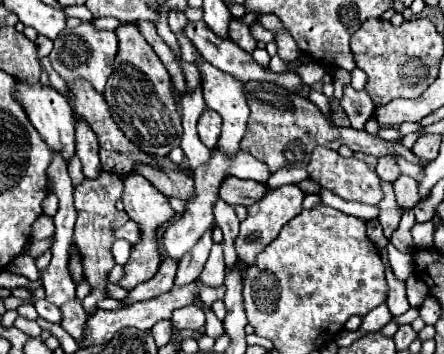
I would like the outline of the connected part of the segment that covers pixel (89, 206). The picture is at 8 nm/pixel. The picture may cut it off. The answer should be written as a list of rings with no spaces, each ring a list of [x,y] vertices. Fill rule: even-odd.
[[[100,173],[100,179],[84,179],[84,183],[80,183],[80,187],[74,189],[74,207],[78,211],[78,219],[76,219],[76,227],[74,227],[74,245],[78,247],[80,255],[82,255],[82,265],[84,265],[84,275],[86,281],[92,285],[92,293],[82,301],[84,311],[88,311],[90,315],[94,315],[98,311],[96,303],[106,299],[104,297],[104,287],[106,287],[106,275],[108,271],[114,267],[112,261],[112,243],[114,243],[114,229],[124,225],[128,221],[128,215],[124,211],[120,211],[116,207],[116,203],[122,197],[122,189],[124,183],[118,175]]]

